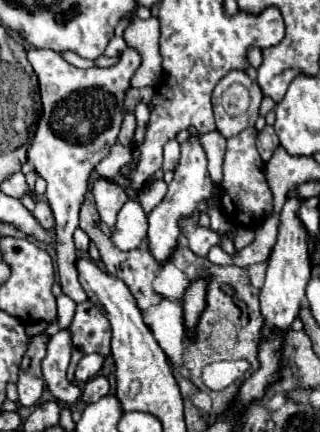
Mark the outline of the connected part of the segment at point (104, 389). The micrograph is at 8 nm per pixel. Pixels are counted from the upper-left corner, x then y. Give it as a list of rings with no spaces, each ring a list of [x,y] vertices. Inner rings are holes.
[[[94,376],[92,380],[88,380],[84,384],[84,390],[82,390],[82,400],[84,402],[98,402],[102,396],[106,396],[110,392],[110,384],[108,384],[108,378],[106,376]]]

